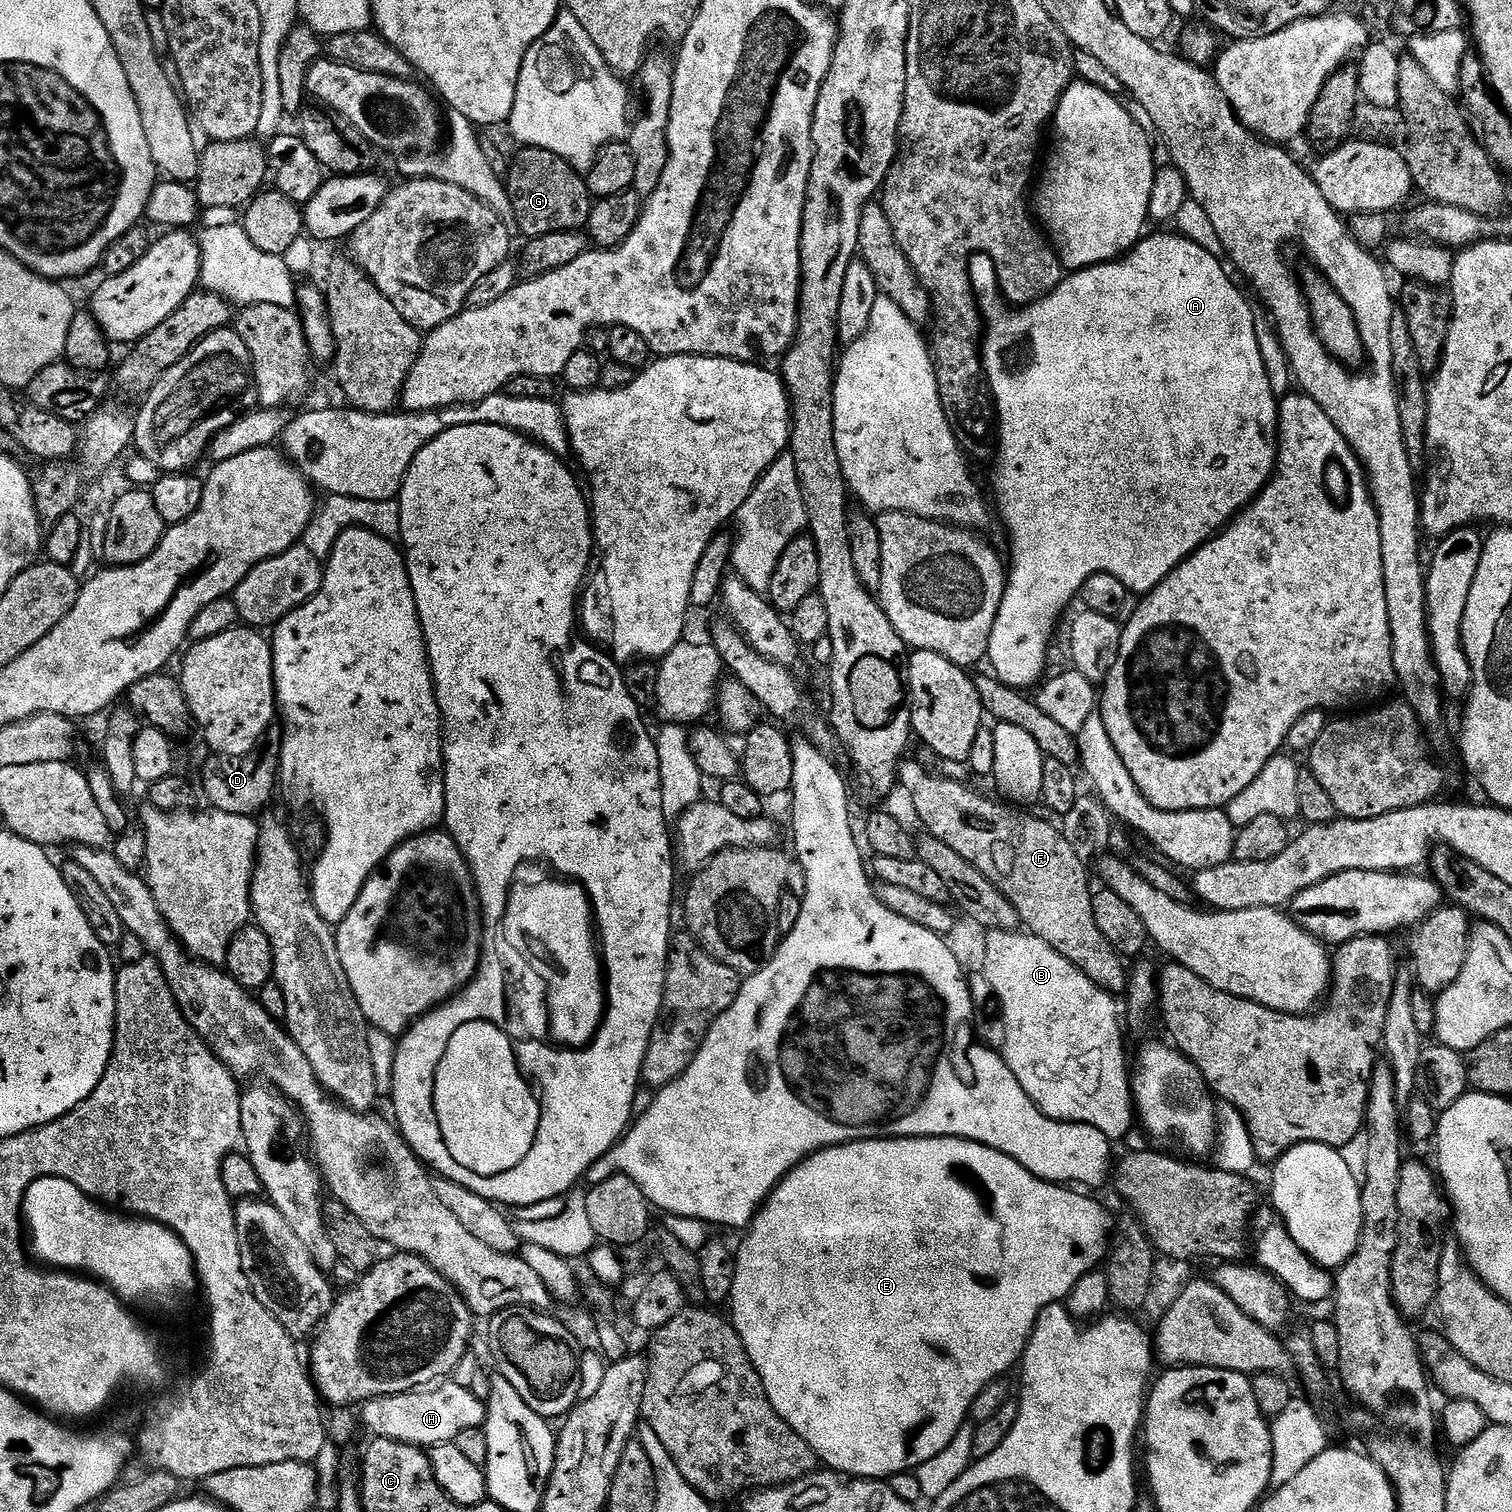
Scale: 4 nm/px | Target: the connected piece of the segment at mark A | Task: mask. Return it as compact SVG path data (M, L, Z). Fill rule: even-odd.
M1160 230L1157 236L1151 236L1151 234L1145 235L1135 248L1109 263L1095 264L1092 268L1081 268L1073 271L1071 274L1065 275L1064 279L1060 281L1060 285L1050 295L1043 296L1041 300L1036 300L1030 305L1017 307L1015 310L1006 303L997 285L996 267L992 259L986 254L977 252L975 256L971 256L968 260L968 277L972 283L972 290L976 293L983 323L986 325L982 332L982 359L986 383L992 393L992 399L996 406L998 440L1000 436L1000 457L997 458L996 469L992 472L992 492L996 495L994 508L995 511L996 508L1000 511L1000 520L1004 523L1005 530L1008 531L1008 544L1012 547L1012 568L1010 564L1006 572L1004 597L998 606L998 614L994 618L994 630L990 634L990 646L988 647L986 660L987 663L992 663L993 669L991 668L991 671L996 679L1001 684L1005 684L1007 688L1028 690L1026 688L1030 687L1031 684L1036 686L1041 683L1044 676L1042 675L1044 672L1044 659L1048 656L1048 643L1052 640L1052 630L1056 626L1056 619L1059 618L1062 608L1066 607L1074 598L1079 597L1080 587L1084 585L1086 578L1090 578L1099 572L1105 572L1106 574L1114 574L1114 578L1118 578L1118 582L1126 585L1129 593L1147 594L1153 592L1187 556L1191 556L1197 548L1201 548L1213 536L1217 535L1221 529L1231 524L1235 520L1236 515L1244 511L1251 504L1255 496L1268 485L1269 480L1272 479L1273 472L1276 471L1276 451L1280 448L1280 406L1276 391L1270 386L1270 378L1266 374L1266 366L1262 362L1262 350L1258 350L1258 334L1254 334L1252 304L1250 300L1247 300L1236 289L1235 282L1228 277L1229 269L1227 267L1224 269L1220 265L1222 263L1221 257L1214 254L1206 254L1206 250L1202 250L1202 246L1194 246L1194 242L1190 242L1175 231L1164 231L1168 230Z

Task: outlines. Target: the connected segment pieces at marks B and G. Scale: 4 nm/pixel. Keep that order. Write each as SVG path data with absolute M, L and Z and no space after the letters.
M1027 931L989 932L986 938L986 945L986 966L983 973L989 979L992 987L991 995L996 1000L997 998L1000 999L1000 1012L1004 1015L1002 1023L1006 1028L1006 1042L1002 1049L1002 1055L1004 1061L1010 1066L1014 1078L1018 1078L1022 1090L1026 1090L1029 1098L1051 1120L1062 1120L1065 1124L1094 1126L1094 1130L1102 1130L1102 1134L1106 1134L1108 1140L1119 1142L1131 1130L1132 1120L1134 1124L1134 1097L1130 1083L1130 1064L1128 1068L1127 1062L1124 1061L1124 1036L1120 1033L1120 1012L1116 1009L1117 997L1113 993L1106 991L1105 988L1098 987L1090 978L1086 978L1086 974L1082 974L1082 970L1078 970L1078 966L1074 966L1074 962L1062 958L1062 954L1058 954L1058 950L1046 946L1046 942L1042 942L1042 938L1033 936Z
M524 146L519 151L520 153L513 158L512 165L508 168L506 187L512 207L511 219L516 220L524 238L542 234L558 234L558 230L581 231L588 223L588 215L594 203L593 197L588 194L585 177L570 167L565 160L558 158L558 154L550 154L550 150Z

